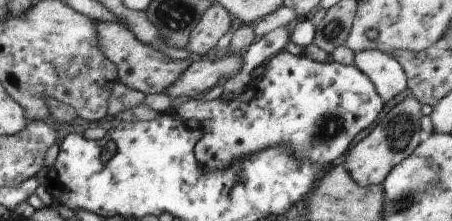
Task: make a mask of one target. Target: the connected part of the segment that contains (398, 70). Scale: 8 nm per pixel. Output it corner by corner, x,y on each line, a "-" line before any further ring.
359,50
354,53
352,65
367,76
382,102
388,102
406,88
404,69
389,53

